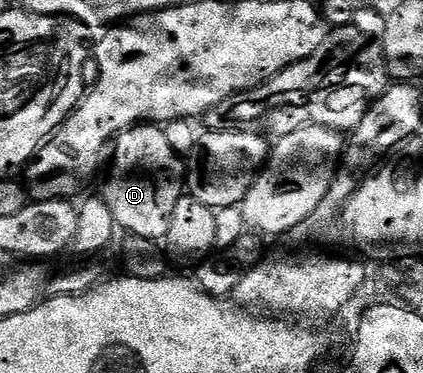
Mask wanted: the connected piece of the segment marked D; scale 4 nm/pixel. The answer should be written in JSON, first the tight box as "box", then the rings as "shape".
{"box":[98,124,186,239],"shape":[[[141,124],[123,130],[116,135],[111,154],[112,167],[98,194],[104,199],[106,208],[114,212],[117,227],[134,236],[167,239],[175,205],[186,194],[185,159],[177,154],[163,129],[156,124]]]}

